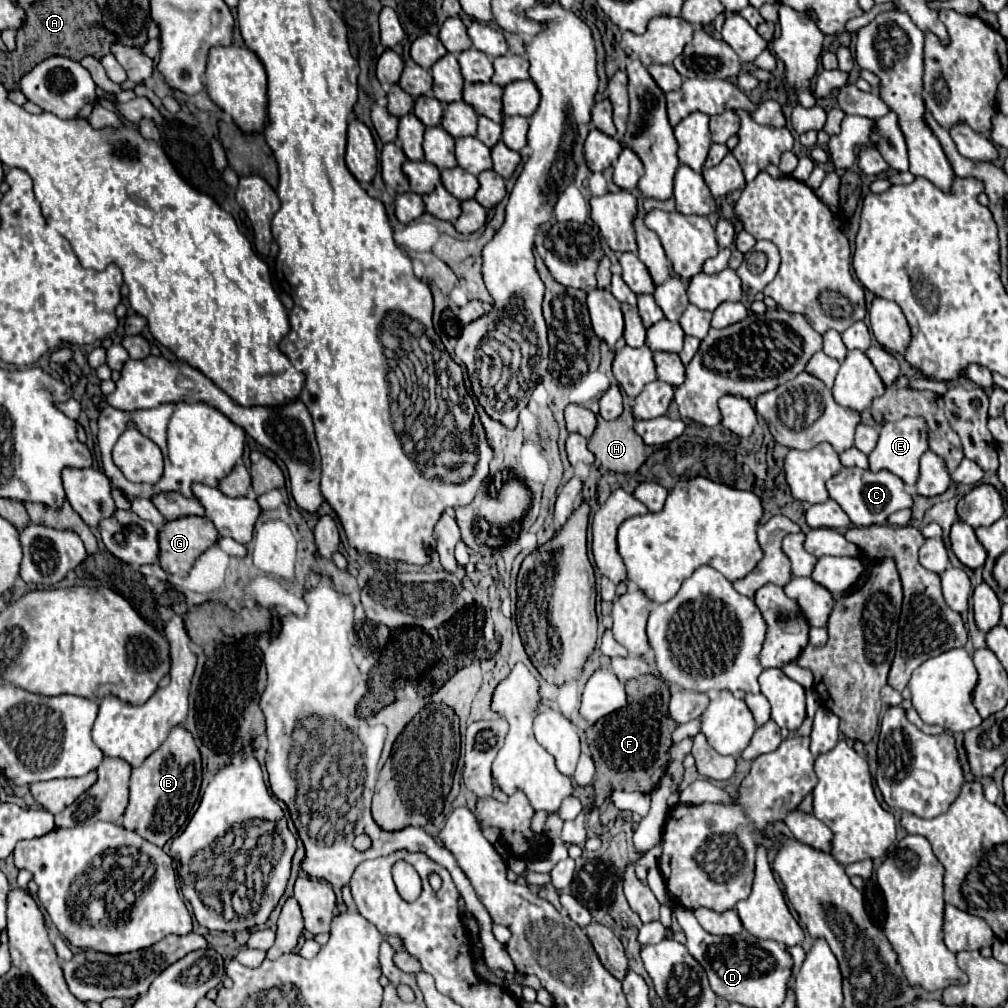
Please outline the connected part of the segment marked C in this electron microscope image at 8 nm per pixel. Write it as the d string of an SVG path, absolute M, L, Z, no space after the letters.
M857 466L853 468L841 468L835 476L827 480L827 492L829 496L843 508L843 512L849 516L849 520L855 526L873 526L873 524L887 524L889 514L911 508L913 500L905 492L905 484L901 478L891 474L889 470L861 470Z

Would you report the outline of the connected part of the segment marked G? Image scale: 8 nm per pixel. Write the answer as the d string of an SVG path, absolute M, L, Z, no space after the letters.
M203 516L167 520L159 530L159 566L165 572L185 578L193 560L217 542L215 526Z

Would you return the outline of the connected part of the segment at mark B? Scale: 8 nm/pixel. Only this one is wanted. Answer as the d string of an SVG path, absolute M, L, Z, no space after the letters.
M181 724L173 726L167 740L137 768L133 768L129 784L129 806L123 814L123 826L137 832L155 846L165 846L189 820L199 798L201 786L201 754L189 730Z

